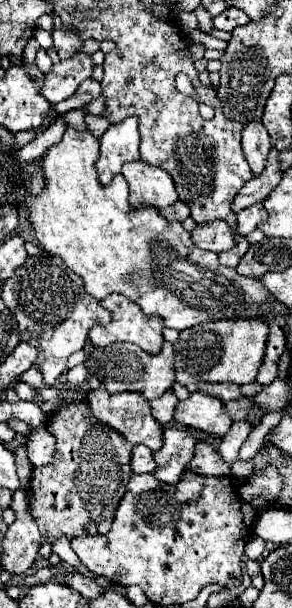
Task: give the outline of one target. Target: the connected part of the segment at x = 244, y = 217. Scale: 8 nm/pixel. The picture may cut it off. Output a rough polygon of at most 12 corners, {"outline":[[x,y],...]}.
{"outline":[[263,204],[237,214],[239,234],[247,236],[267,220]]}

